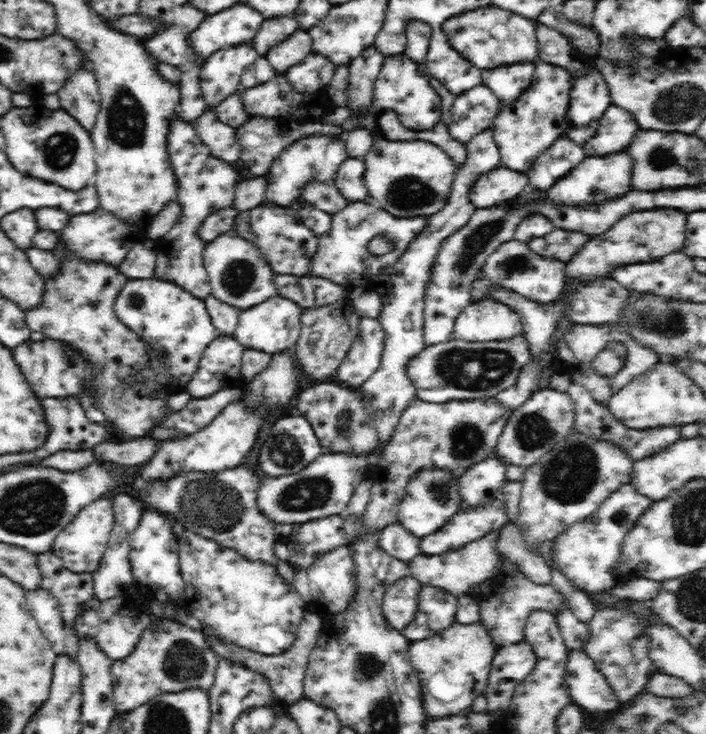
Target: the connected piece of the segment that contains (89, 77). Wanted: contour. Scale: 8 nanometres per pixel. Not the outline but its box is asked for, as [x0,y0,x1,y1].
[55,67,101,131]

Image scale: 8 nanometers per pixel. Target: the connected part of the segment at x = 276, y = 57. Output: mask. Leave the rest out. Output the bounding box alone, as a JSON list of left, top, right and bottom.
[266,31,312,73]

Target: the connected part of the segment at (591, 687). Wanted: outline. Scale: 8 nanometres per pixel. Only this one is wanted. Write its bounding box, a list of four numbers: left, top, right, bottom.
[565,650,619,713]

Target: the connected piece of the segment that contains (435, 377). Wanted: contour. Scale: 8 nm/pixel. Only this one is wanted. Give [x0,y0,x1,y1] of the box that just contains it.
[406,334,531,402]

